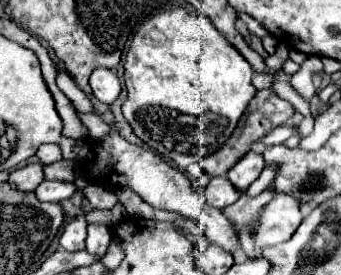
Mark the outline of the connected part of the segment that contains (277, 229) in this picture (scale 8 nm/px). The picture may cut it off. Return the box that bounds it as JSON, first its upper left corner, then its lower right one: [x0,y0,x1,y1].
[255,194,303,248]

